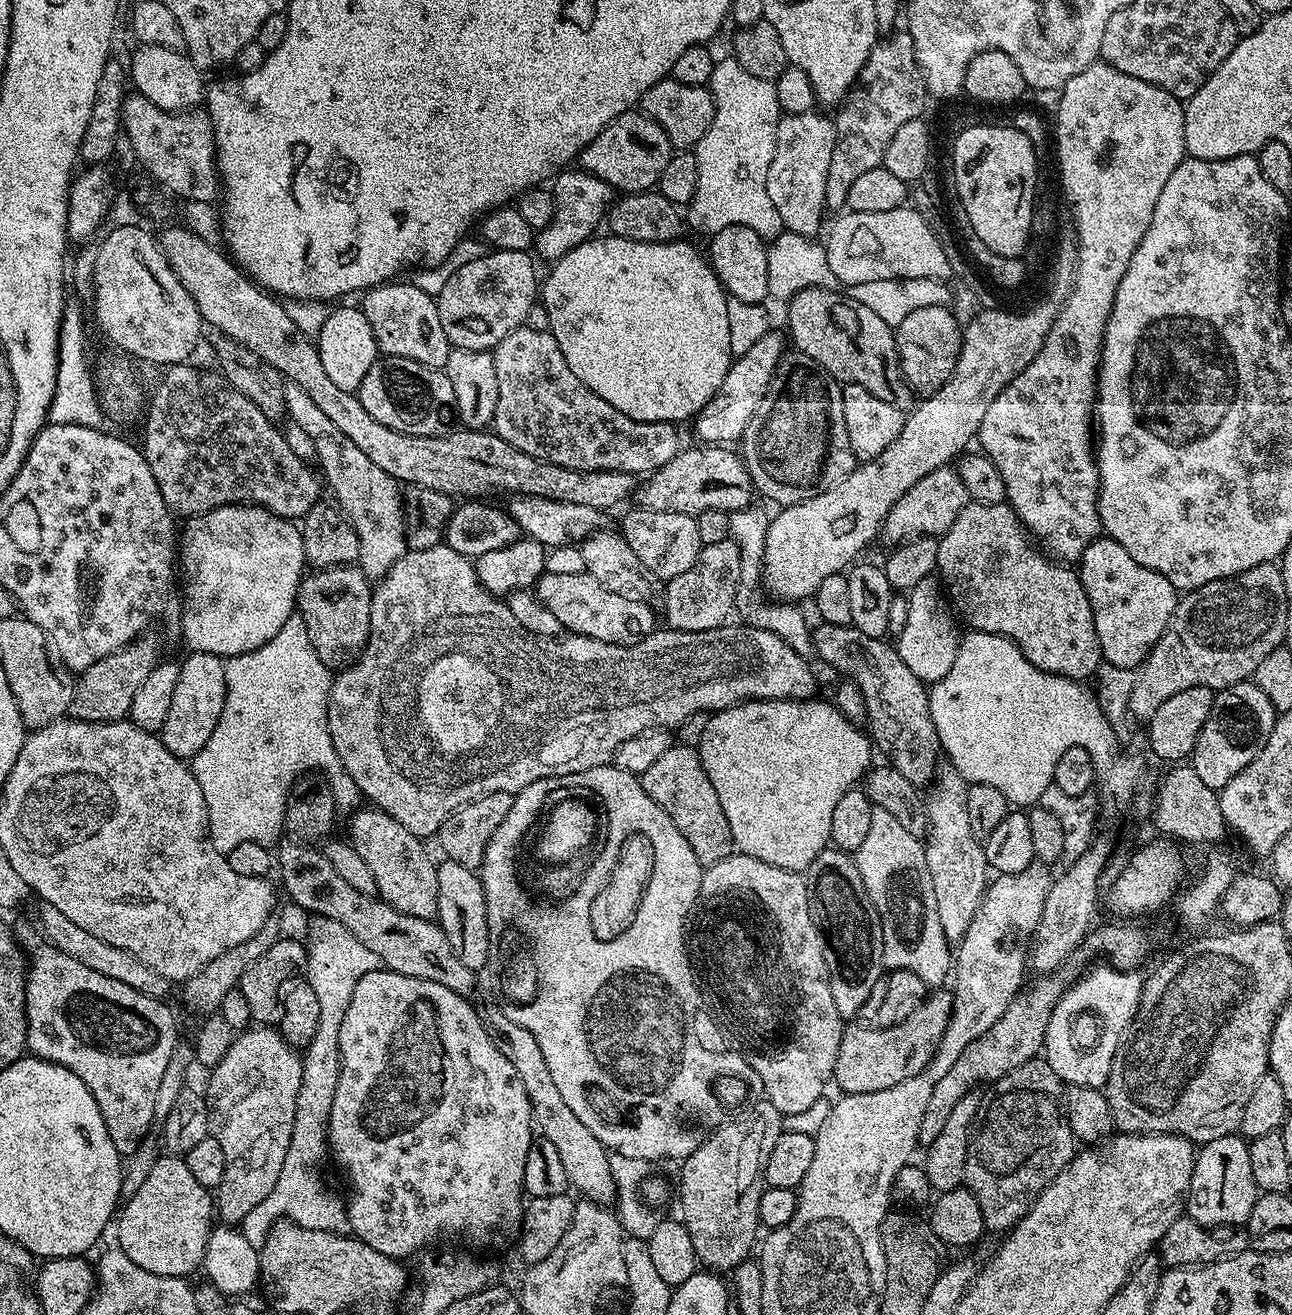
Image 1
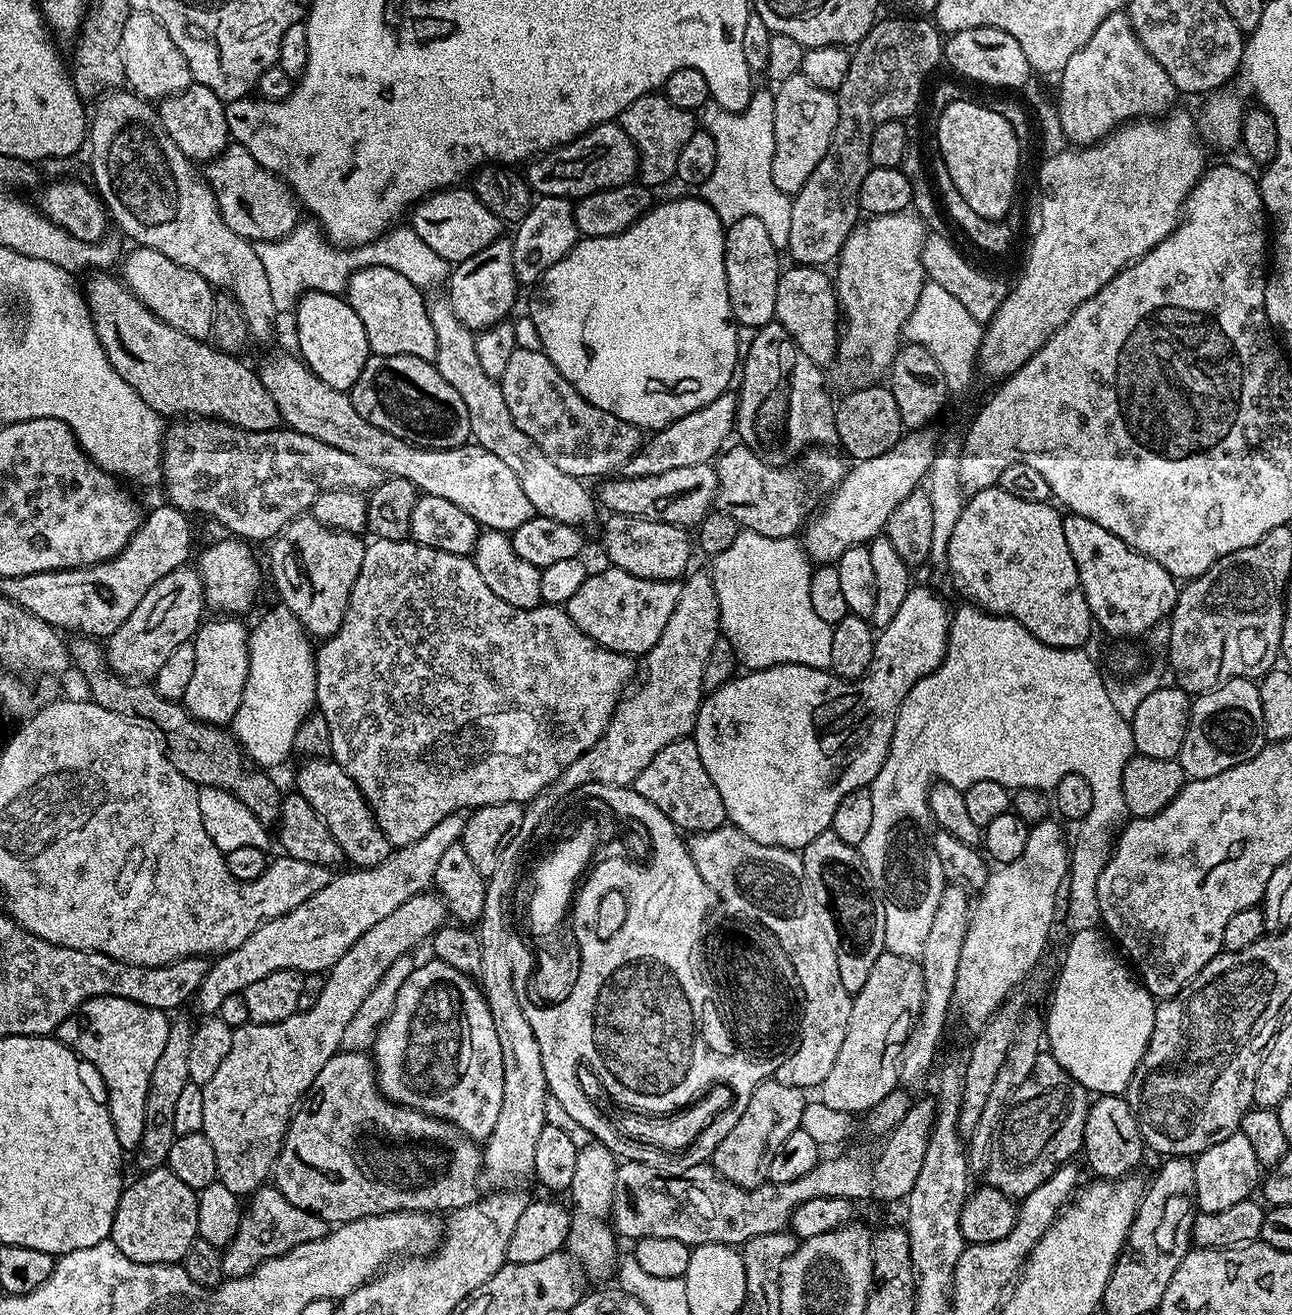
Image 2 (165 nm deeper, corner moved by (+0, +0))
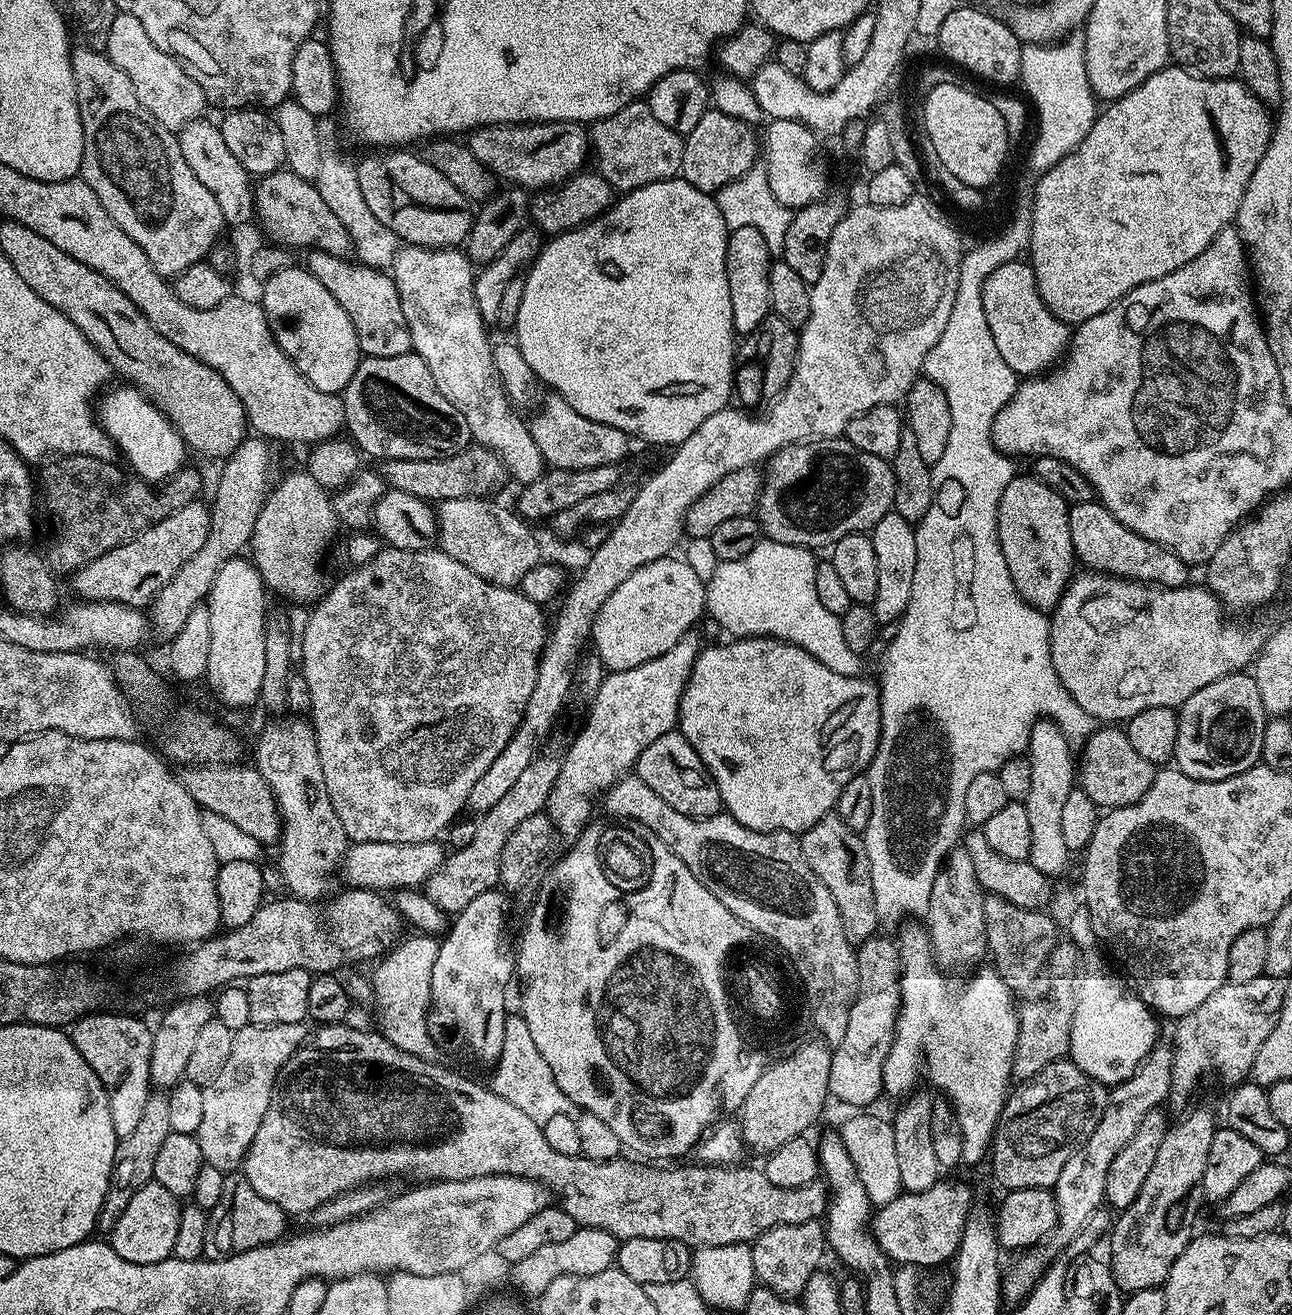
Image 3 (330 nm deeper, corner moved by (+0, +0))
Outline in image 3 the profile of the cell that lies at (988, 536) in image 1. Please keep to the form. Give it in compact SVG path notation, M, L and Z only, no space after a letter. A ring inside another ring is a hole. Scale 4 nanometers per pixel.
M1017 474L1006 486L998 505L996 529L1002 554L1010 566L1010 578L1025 602L1045 614L1055 608L1074 575L1069 507L1067 500L1031 474Z

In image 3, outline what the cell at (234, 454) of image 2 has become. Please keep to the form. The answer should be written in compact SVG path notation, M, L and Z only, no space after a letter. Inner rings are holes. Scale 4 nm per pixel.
M469 446L452 456L439 456L438 458L400 458L398 460L385 460L382 464L382 475L385 485L394 490L402 490L402 494L414 494L414 498L422 498L429 502L439 502L450 498L466 498L467 496L487 497L495 488L500 488L506 481L504 464L493 454L489 448Z

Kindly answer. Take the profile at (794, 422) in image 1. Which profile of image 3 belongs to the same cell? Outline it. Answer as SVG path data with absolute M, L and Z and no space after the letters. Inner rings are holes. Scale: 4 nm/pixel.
M769 315L768 319L763 320L760 325L758 325L753 332L747 333L743 337L744 345L737 347L734 352L734 371L732 374L732 394L735 400L735 403L739 405L741 409L744 410L760 410L760 408L765 404L765 406L771 405L775 401L776 397L784 391L784 388L788 385L788 380L792 377L792 371L796 369L796 350L798 347L798 332L793 325L788 324L786 321L780 319L777 315Z

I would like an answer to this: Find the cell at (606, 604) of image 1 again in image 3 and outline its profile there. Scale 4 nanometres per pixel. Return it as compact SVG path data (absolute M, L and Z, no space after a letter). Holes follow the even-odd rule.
M675 555L663 556L654 562L646 562L606 602L592 623L590 644L600 663L608 672L634 670L650 658L658 658L674 646L706 612L706 580L699 576L684 560L676 560Z

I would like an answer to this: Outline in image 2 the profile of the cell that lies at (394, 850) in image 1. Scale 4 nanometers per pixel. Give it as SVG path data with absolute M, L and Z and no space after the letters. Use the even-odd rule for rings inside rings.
M308 758L296 772L295 791L326 822L326 830L334 834L334 842L342 850L344 860L356 868L373 868L381 864L389 854L390 845L386 834L378 826L368 803L362 793L358 790L356 783L346 774L342 766L331 758Z

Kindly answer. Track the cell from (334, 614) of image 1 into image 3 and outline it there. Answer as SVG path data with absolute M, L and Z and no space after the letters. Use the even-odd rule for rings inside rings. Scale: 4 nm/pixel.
M306 470L292 472L280 485L273 487L264 499L262 510L258 514L258 522L254 522L254 534L250 545L250 559L256 565L260 576L264 579L265 589L277 592L296 604L312 606L319 601L326 591L324 584L324 568L320 563L336 536L338 521L334 514L334 506L329 493Z

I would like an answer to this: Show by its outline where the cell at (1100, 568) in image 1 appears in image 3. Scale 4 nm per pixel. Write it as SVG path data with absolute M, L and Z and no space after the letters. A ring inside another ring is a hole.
M1095 499L1071 505L1068 509L1068 521L1075 559L1079 563L1081 560L1085 569L1166 588L1182 588L1189 583L1189 565L1183 564L1170 550L1122 526L1122 522L1118 522L1118 518L1114 518L1114 514L1110 514L1110 510L1106 510L1106 506Z

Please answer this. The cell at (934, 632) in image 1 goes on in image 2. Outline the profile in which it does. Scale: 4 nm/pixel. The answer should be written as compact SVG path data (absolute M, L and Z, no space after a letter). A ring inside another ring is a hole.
M914 586L906 594L898 614L894 614L894 622L890 626L879 629L876 637L876 649L874 658L870 662L868 672L858 680L843 680L840 676L833 676L831 671L815 667L811 664L775 664L769 668L758 668L745 671L745 676L736 676L733 680L725 682L721 688L709 691L700 702L700 709L696 715L694 739L698 746L698 754L702 754L702 766L706 766L706 774L710 774L710 782L718 786L718 794L722 794L722 806L726 806L726 814L731 827L742 830L754 842L762 842L766 846L775 848L791 848L802 850L818 834L829 831L834 818L834 810L838 810L838 802L850 794L850 790L858 790L871 785L878 770L882 770L882 762L888 757L888 747L894 734L896 715L913 686L922 678L926 678L944 660L948 649L948 626L950 623L950 608L944 605L940 596L935 596L928 588Z

